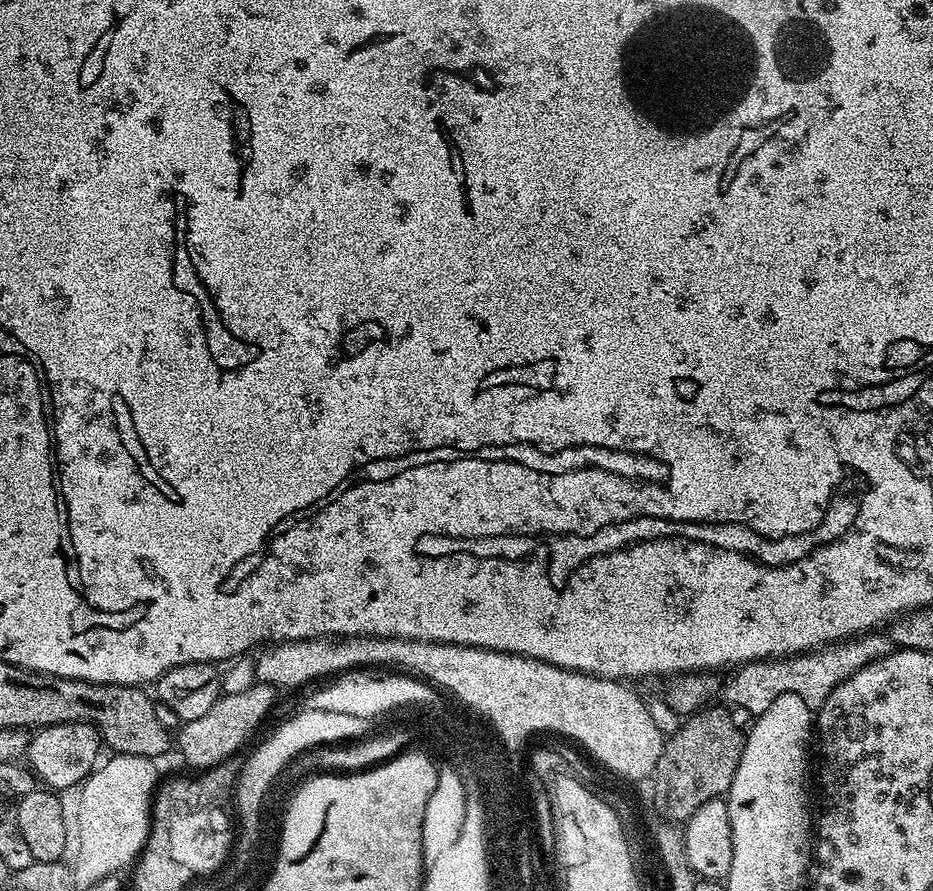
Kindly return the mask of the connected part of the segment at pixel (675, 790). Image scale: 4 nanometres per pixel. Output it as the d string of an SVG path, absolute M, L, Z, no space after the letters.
M725 707L701 709L687 717L679 729L667 737L664 750L659 758L652 783L654 782L654 798L657 810L665 817L664 820L674 824L684 824L693 816L699 806L706 802L721 799L727 795L733 784L734 774L737 773L738 762L744 753L744 741L746 739L743 729L736 726L730 713Z

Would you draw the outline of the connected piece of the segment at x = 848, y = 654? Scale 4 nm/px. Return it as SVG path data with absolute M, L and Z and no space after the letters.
M884 628L877 632L865 633L859 638L825 645L814 652L774 658L770 661L753 661L743 665L730 684L727 683L723 687L722 697L724 696L725 700L723 703L729 707L742 708L750 712L750 715L757 716L765 713L776 698L790 693L802 698L808 709L817 712L829 694L846 678L852 677L862 666L904 648L903 643L893 635L893 631Z

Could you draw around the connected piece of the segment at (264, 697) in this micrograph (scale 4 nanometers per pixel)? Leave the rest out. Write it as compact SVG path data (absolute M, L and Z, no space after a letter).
M254 683L242 694L221 695L220 699L202 714L202 718L194 718L183 725L178 736L178 748L184 760L192 770L207 770L224 760L231 760L236 751L256 732L256 727L268 716L268 711L276 704L277 689L271 684Z

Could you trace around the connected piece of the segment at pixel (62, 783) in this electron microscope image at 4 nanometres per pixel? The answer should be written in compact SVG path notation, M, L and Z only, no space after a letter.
M51 724L49 728L39 729L35 735L28 742L26 764L41 785L52 790L72 788L75 784L76 788L83 785L97 767L96 759L100 756L100 748L102 749L102 737L93 724Z

